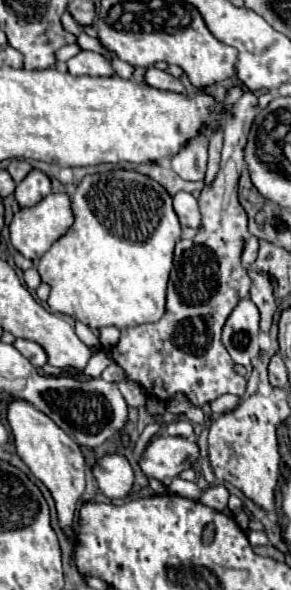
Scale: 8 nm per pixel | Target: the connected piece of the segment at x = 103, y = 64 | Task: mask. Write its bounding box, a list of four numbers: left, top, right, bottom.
[66,51,114,77]

